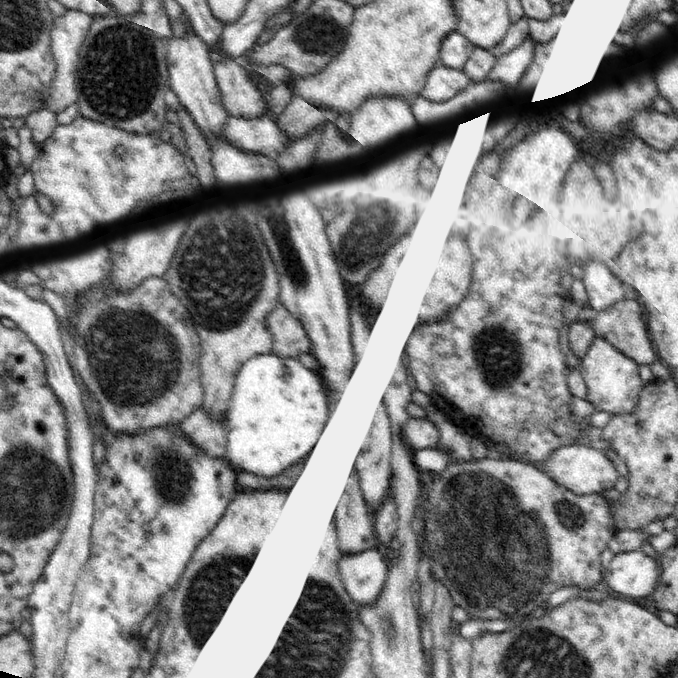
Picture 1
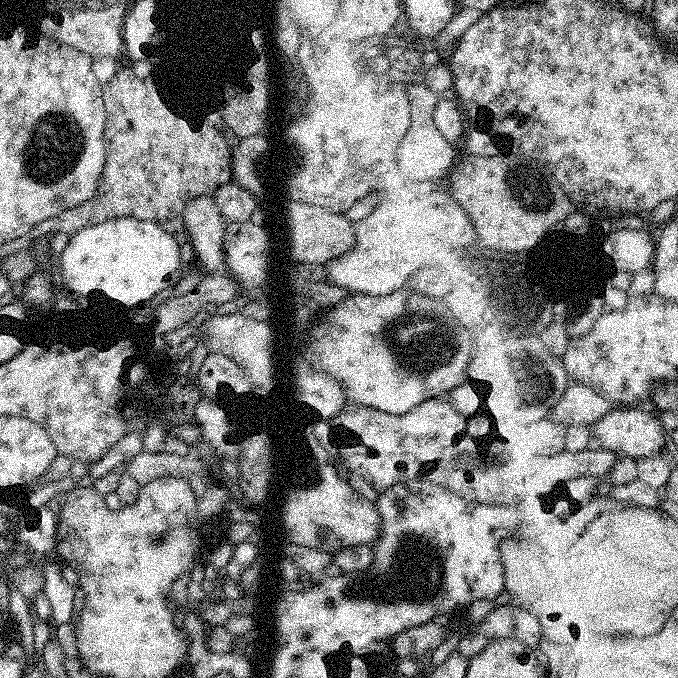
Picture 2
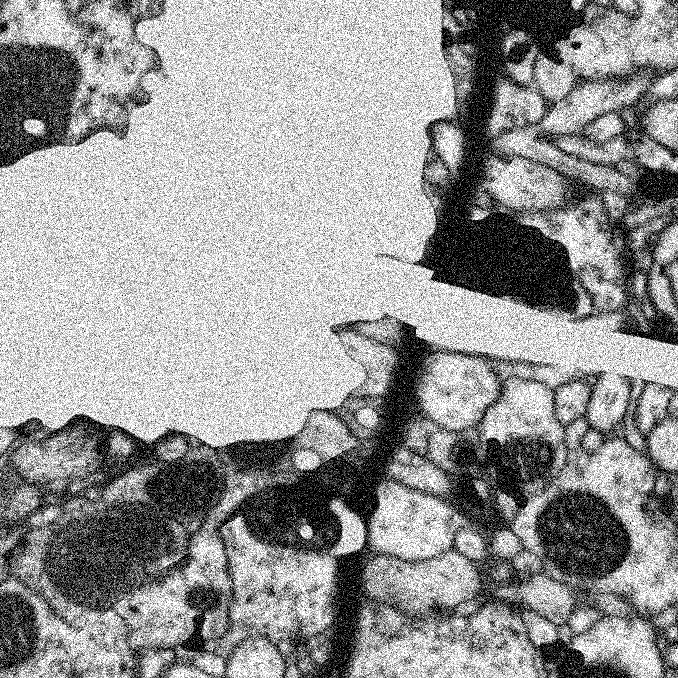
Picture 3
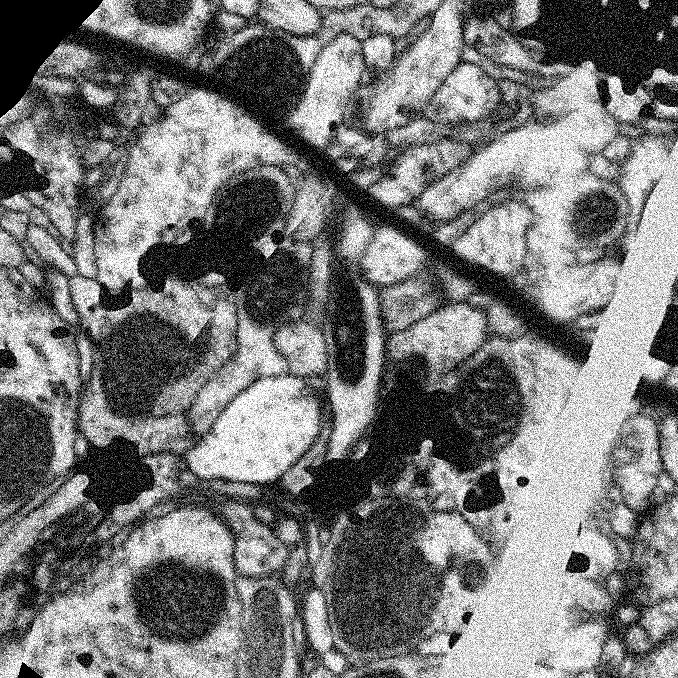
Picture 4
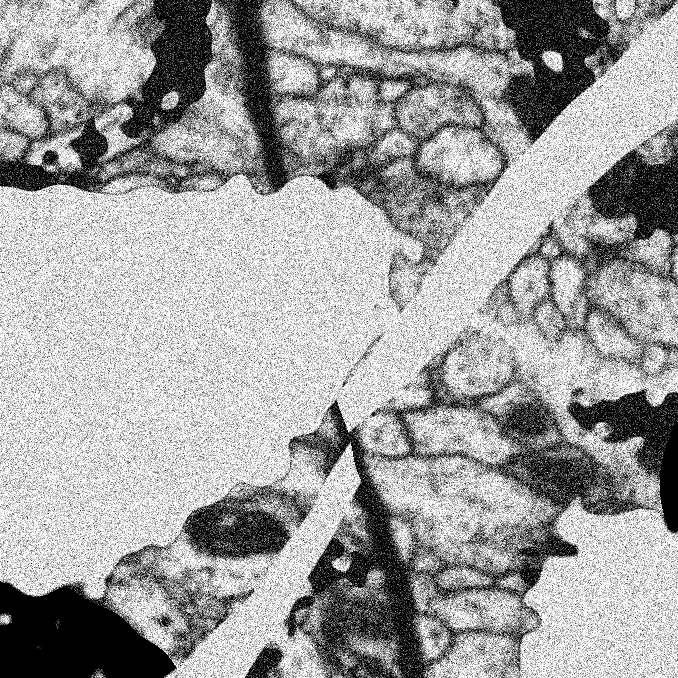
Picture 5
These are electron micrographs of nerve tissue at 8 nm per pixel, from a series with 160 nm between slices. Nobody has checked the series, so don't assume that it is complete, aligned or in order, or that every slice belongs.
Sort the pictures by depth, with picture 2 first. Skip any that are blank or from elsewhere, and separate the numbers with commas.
2, 3, 4, 1, 5

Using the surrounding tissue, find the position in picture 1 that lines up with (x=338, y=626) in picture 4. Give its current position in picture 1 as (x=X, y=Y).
(x=464, y=605)

